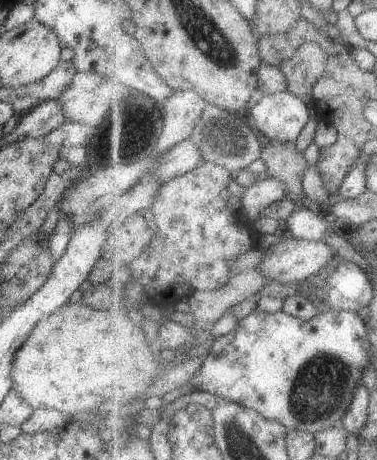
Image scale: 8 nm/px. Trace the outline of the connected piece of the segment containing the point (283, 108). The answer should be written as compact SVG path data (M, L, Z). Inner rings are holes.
M290 91L264 96L250 112L271 142L296 143L310 123L310 103Z

